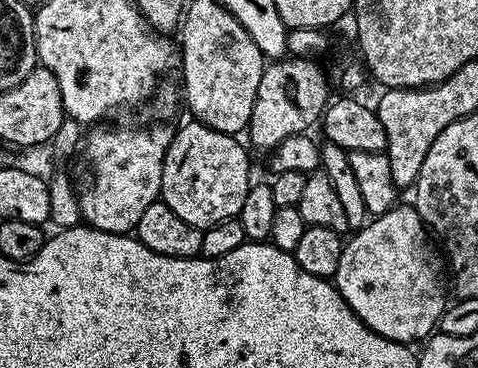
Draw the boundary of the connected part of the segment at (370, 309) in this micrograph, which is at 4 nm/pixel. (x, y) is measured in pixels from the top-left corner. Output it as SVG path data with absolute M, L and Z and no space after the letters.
M396 205L384 215L374 216L352 235L355 236L344 242L341 263L337 265L337 273L333 276L335 288L339 290L341 297L345 297L349 309L353 309L353 313L357 313L361 321L365 321L369 330L381 337L408 345L414 344L414 339L426 340L438 328L443 308L449 302L449 296L443 292L445 263L437 247L435 252L435 247L431 244L432 236L427 224L416 213L414 206Z

